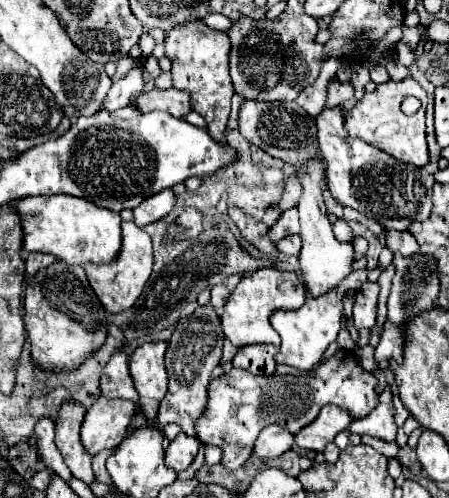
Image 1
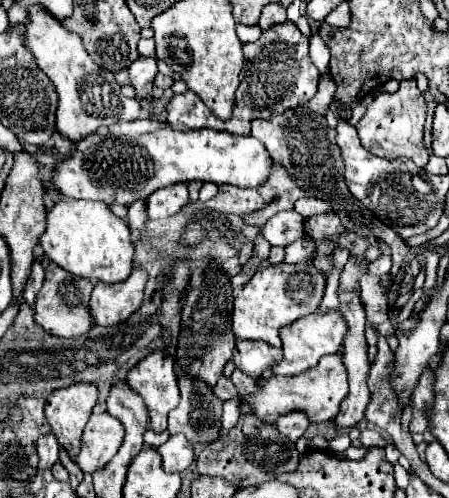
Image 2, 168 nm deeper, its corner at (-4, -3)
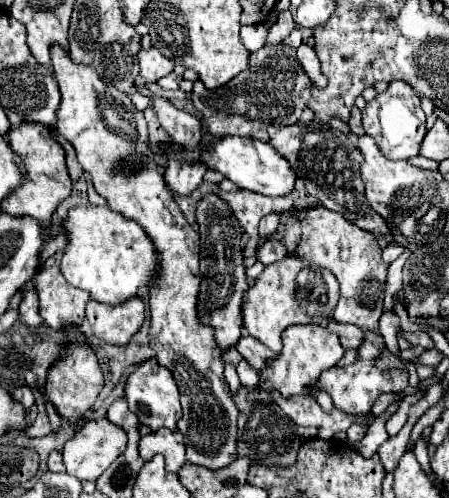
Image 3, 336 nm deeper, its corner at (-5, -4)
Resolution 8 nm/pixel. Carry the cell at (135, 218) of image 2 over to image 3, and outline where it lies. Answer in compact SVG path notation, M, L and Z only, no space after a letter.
M52 45L50 47L50 59L52 59L52 69L60 85L62 101L56 111L56 129L64 139L72 143L76 149L78 161L84 171L92 175L92 183L96 191L108 199L110 207L118 213L122 213L126 219L136 221L144 233L150 237L150 241L156 247L158 253L158 279L150 285L150 347L156 351L156 359L160 365L168 367L176 379L176 385L180 389L180 399L182 399L182 417L178 419L178 431L182 431L186 439L186 459L194 465L202 465L208 469L222 469L234 461L234 451L236 451L236 419L238 419L238 409L232 401L230 389L226 387L224 381L224 361L222 355L218 355L218 347L214 347L214 337L210 335L210 327L202 327L196 317L196 301L198 301L198 287L200 287L200 273L198 273L198 261L200 261L200 241L196 229L184 219L180 213L172 193L168 191L164 177L158 171L158 165L154 159L148 159L146 165L138 175L132 179L122 179L120 175L110 175L110 169L120 163L122 157L130 155L134 147L140 147L140 151L146 155L148 151L148 129L146 129L146 119L144 113L134 107L130 97L122 91L118 91L114 85L104 83L98 73L90 65L74 63L72 57L60 47Z

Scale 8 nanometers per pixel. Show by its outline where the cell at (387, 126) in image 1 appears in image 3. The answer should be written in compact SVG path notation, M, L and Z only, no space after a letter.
M392 81L384 93L378 93L376 99L368 101L362 123L366 135L370 135L386 159L412 159L420 155L420 145L426 135L426 115L420 107L420 97L406 81Z

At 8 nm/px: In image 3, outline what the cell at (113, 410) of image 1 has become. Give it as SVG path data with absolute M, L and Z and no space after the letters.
M106 417L92 419L88 423L84 423L82 427L78 427L74 439L66 441L66 445L62 449L66 473L78 477L80 481L96 481L108 469L108 465L118 455L122 455L126 445L128 445L128 435L126 435L126 431L122 431L122 427L110 423Z

